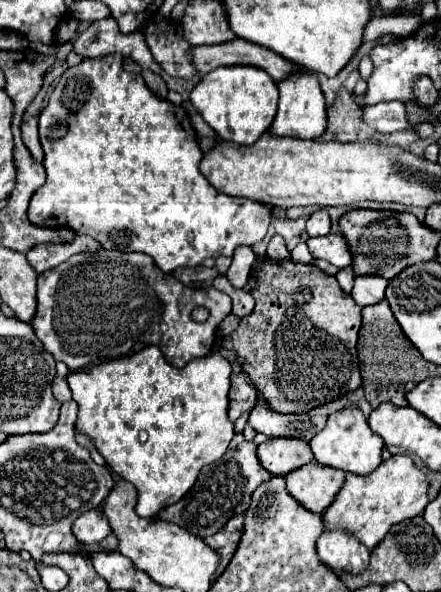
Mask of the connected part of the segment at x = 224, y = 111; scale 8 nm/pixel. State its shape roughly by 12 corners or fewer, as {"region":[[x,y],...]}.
{"region":[[218,67],[190,103],[222,141],[270,129],[276,81],[258,67]]}

